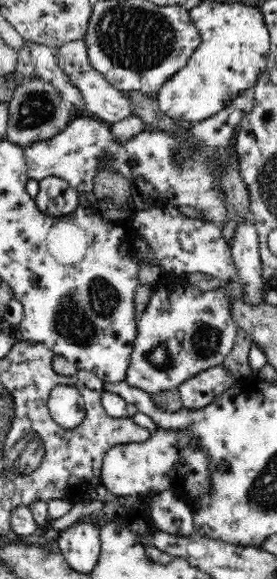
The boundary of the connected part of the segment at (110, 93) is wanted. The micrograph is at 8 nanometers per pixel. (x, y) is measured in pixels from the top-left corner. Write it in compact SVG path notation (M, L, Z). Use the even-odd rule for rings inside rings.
M77 39L61 47L57 47L54 52L55 61L57 61L59 69L65 72L67 77L69 77L69 81L81 91L81 95L85 99L85 109L89 110L91 114L95 114L99 120L110 124L119 122L133 113L131 100L126 96L125 92L107 82L103 74L97 72L90 65L84 39Z

